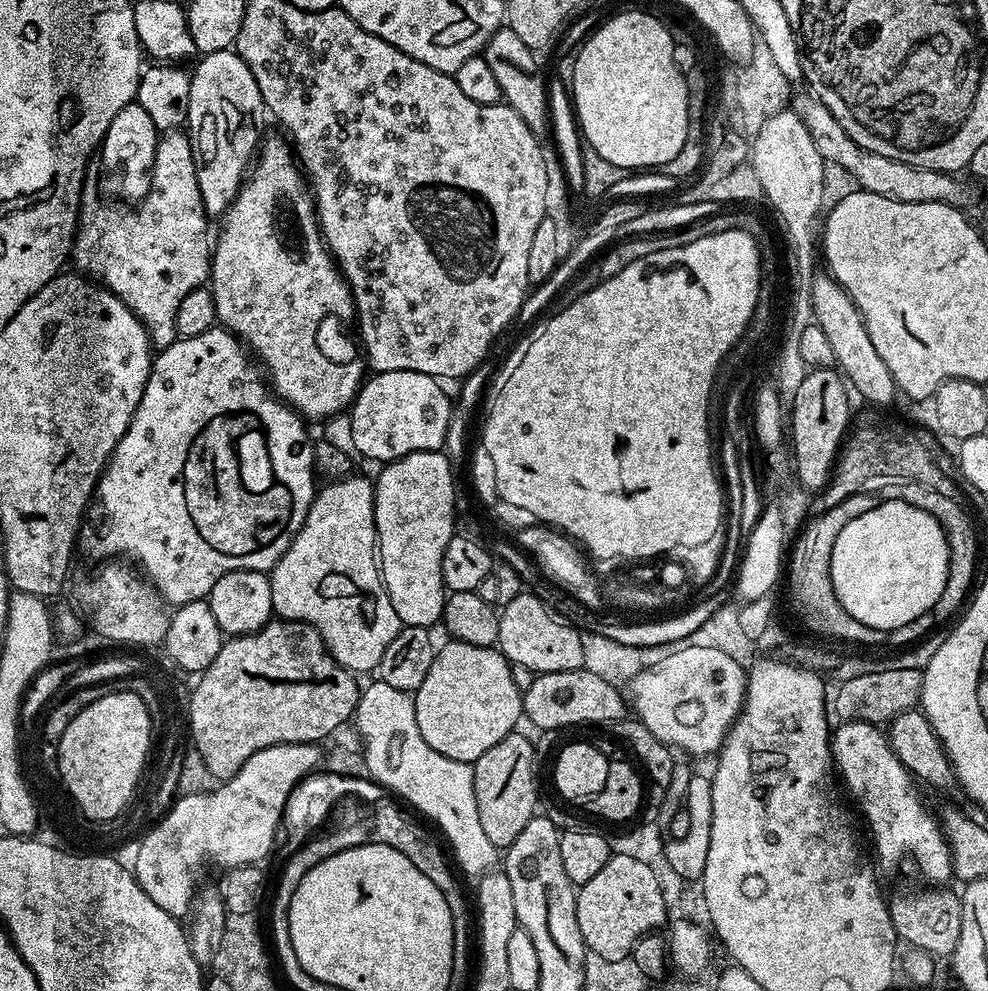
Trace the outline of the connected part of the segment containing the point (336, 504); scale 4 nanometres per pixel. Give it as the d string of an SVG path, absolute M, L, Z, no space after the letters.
M353 474L346 477L345 480L333 480L325 483L317 491L316 497L312 500L310 510L306 514L306 522L298 530L294 542L282 554L282 558L273 566L268 581L270 582L270 598L272 599L272 611L282 620L299 620L302 624L308 624L311 628L316 628L320 637L324 639L324 644L328 647L330 653L346 671L353 674L360 672L375 673L382 662L382 654L386 654L386 646L394 642L394 638L399 634L402 627L398 614L388 597L388 591L384 589L384 581L380 575L380 565L378 563L378 545L376 543L376 519L374 518L374 498L376 490L371 479L367 480L364 476Z

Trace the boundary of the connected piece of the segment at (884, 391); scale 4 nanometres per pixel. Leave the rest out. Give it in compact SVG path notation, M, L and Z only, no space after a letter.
M813 275L812 277L812 314L815 324L826 334L826 339L830 341L830 347L834 349L835 367L842 373L843 379L849 384L853 384L862 392L862 396L867 403L888 404L894 396L898 394L898 389L886 362L882 362L878 350L874 350L874 342L870 342L870 334L864 325L864 317L861 316L858 306L850 298L850 294L831 275Z

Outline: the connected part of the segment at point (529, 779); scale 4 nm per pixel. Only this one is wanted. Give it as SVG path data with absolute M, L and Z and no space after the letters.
M513 734L502 738L482 758L478 758L472 764L472 773L474 774L474 802L478 806L478 822L482 822L482 831L486 838L494 842L497 850L506 850L522 834L526 827L526 822L530 822L532 817L537 815L536 808L536 748L524 736Z

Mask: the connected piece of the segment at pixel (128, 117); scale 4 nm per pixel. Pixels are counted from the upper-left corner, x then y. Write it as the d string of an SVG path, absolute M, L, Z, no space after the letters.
M136 101L128 103L114 114L110 129L104 135L100 155L102 154L105 170L110 172L107 186L114 192L119 191L122 197L128 199L125 201L139 202L149 192L154 154L159 137L160 133L151 121L150 114Z

